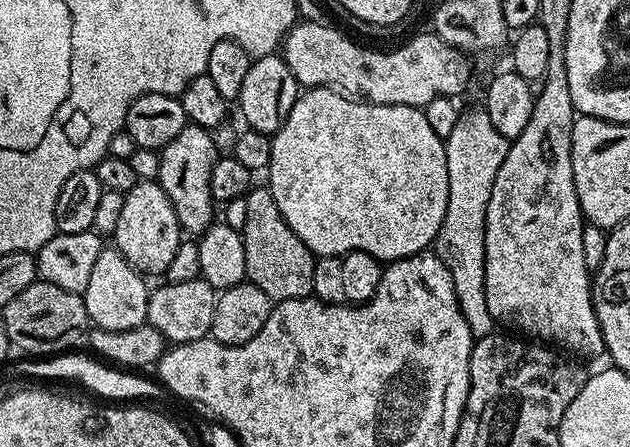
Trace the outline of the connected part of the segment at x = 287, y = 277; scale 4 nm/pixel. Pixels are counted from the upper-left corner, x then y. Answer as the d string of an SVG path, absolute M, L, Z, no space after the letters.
M263 192L260 198L253 198L253 196L247 198L245 228L241 233L247 269L246 281L261 288L261 292L265 292L265 296L269 296L272 303L312 297L315 289L313 276L316 255L312 254L310 248L299 239L297 232L293 232L293 228L285 224L270 193Z

